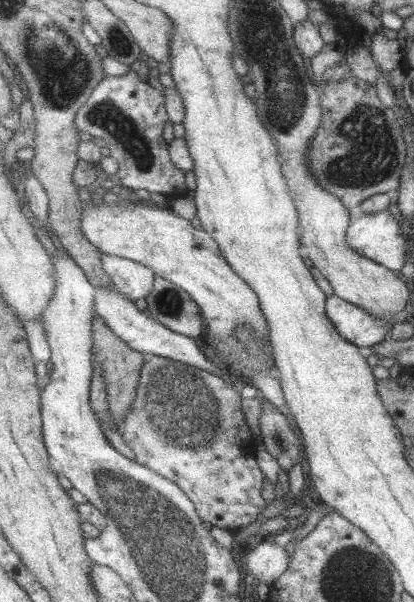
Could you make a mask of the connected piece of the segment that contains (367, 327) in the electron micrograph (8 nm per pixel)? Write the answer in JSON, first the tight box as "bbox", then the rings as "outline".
{"bbox":[327,294,393,350],"outline":[[[336,294],[327,298],[327,314],[348,342],[364,350],[389,338],[392,330],[393,324],[389,320],[378,318],[376,314],[370,314],[368,310]]]}

